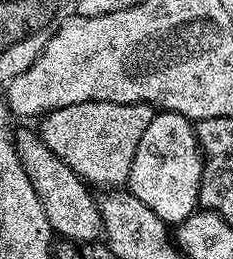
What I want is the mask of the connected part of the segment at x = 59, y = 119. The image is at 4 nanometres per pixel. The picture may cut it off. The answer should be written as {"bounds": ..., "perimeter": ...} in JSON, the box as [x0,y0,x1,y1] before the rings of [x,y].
{"bounds":[39,103,154,189],"perimeter":[[[148,103],[67,105],[48,112],[40,120],[39,136],[47,149],[62,159],[86,183],[94,188],[117,189],[128,184],[131,161],[135,161],[135,149],[139,149],[139,141],[147,125],[151,125],[154,114],[154,108]]]}

